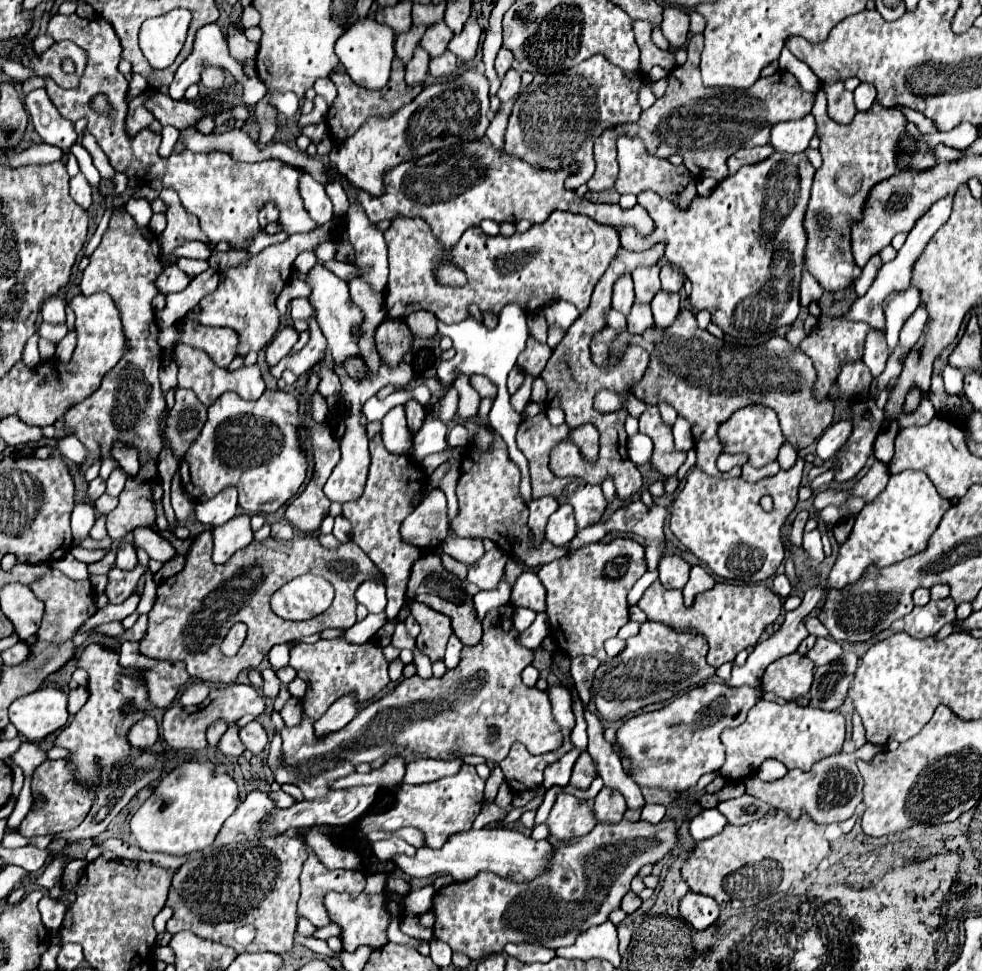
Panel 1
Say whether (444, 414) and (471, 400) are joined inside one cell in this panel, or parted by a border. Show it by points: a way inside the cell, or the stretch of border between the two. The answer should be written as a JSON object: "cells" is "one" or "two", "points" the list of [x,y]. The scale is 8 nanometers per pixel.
{"cells":"two","points":[[454,387],[458,390],[459,393],[458,410],[456,413],[457,418]]}

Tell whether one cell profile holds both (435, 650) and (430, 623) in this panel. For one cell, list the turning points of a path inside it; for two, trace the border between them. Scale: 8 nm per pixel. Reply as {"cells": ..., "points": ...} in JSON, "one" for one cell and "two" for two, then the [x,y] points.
{"cells":"one","points":[[435,637]]}

